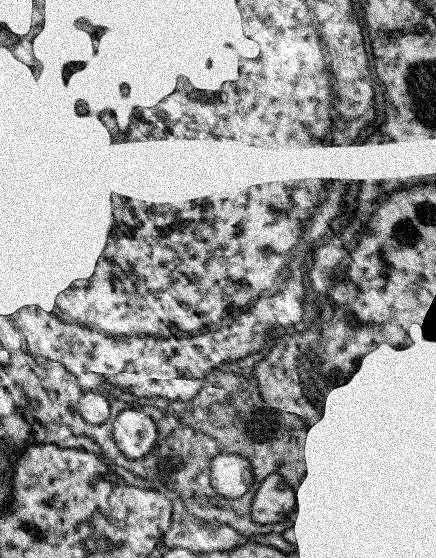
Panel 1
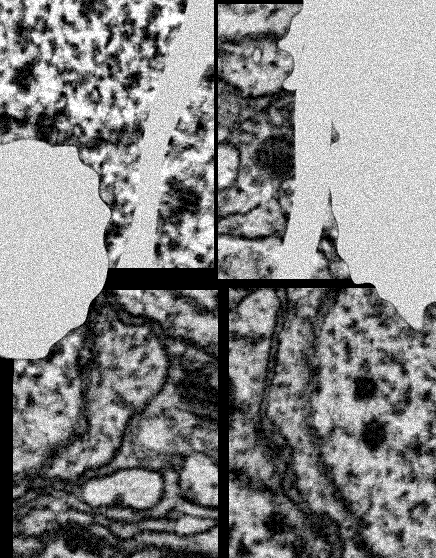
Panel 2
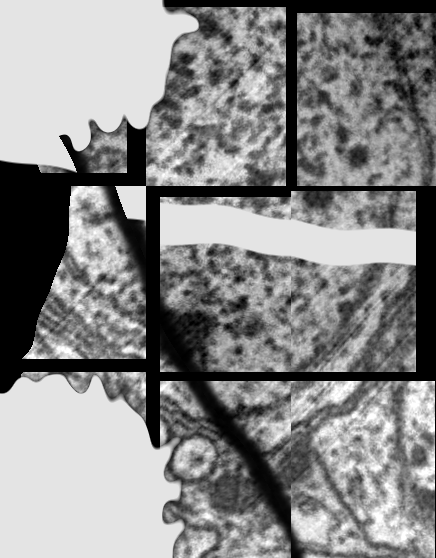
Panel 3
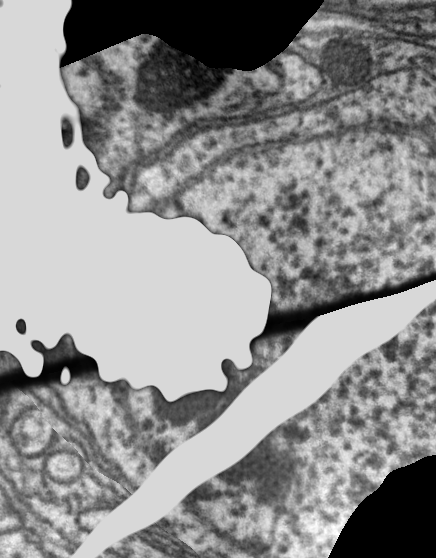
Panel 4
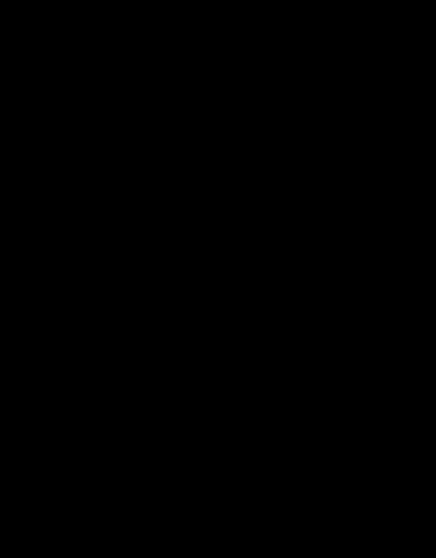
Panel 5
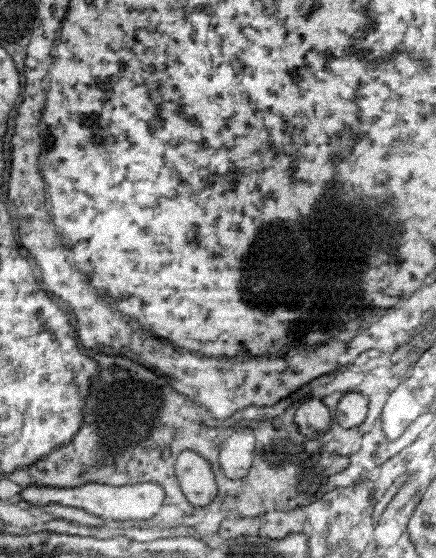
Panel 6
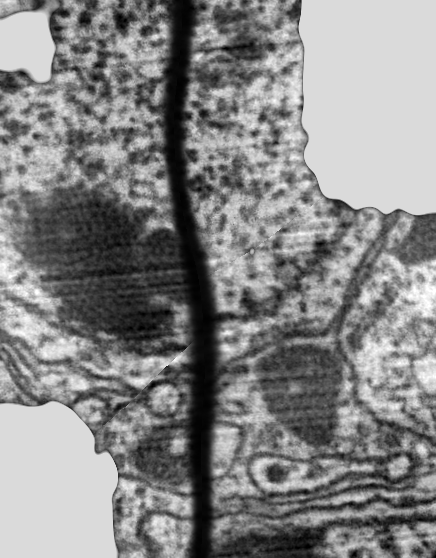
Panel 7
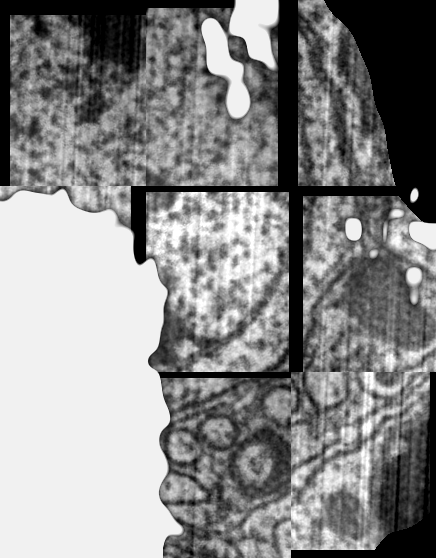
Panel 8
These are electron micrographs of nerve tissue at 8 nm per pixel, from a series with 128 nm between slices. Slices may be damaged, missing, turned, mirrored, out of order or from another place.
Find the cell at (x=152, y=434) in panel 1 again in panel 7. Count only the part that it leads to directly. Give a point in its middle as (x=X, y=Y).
(x=165, y=398)

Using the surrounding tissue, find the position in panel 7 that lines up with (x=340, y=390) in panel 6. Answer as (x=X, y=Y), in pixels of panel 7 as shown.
(x=100, y=393)

